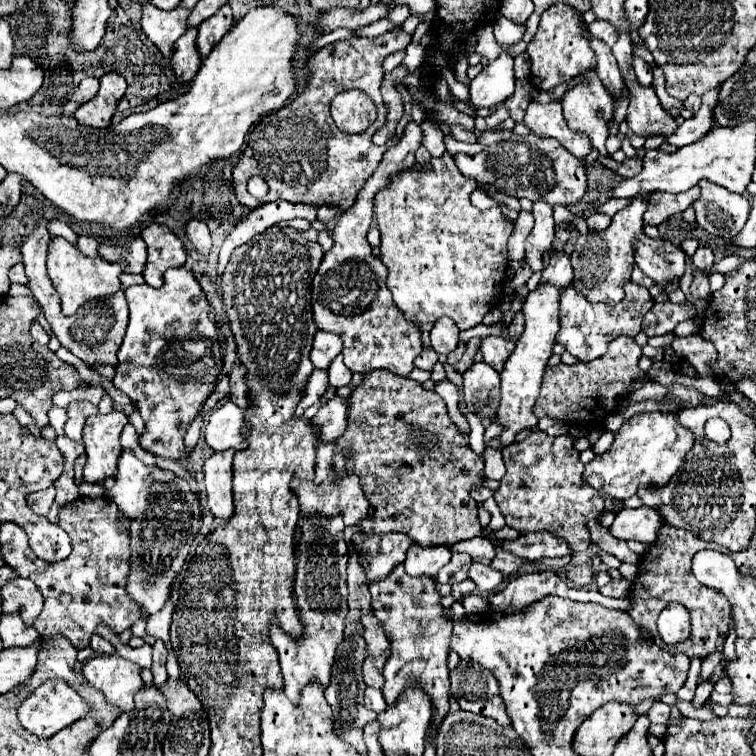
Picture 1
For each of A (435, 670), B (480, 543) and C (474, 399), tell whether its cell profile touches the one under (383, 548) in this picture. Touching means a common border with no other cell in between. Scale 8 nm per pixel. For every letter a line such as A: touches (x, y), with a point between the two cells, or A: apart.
A: touches (387, 575)
B: apart
C: apart

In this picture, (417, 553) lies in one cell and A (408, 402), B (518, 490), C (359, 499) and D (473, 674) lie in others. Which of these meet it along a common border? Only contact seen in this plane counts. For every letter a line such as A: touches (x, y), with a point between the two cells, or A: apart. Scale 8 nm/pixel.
A: touches (431, 544)
B: apart
C: apart
D: apart

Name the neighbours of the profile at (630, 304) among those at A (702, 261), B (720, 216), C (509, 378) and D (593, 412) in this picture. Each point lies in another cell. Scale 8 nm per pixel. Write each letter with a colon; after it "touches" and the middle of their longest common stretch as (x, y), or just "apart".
A: apart
B: apart
C: touches (558, 316)
D: touches (607, 348)

